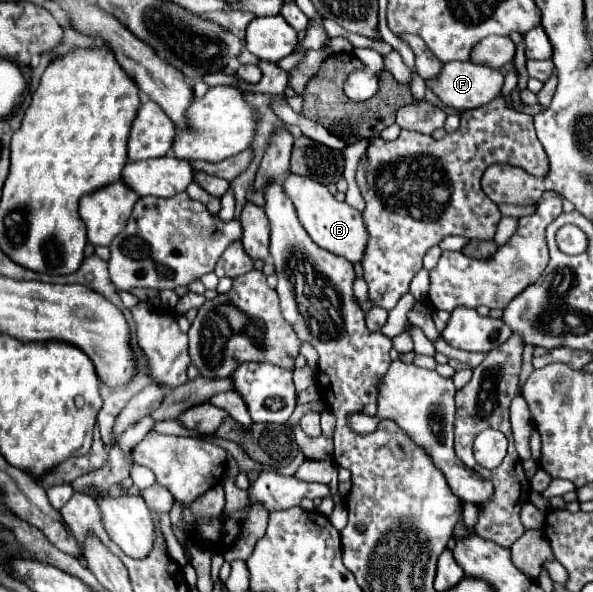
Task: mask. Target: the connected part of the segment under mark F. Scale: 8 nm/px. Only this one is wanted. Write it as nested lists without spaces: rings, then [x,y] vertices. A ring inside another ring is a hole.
[[[451,61],[443,65],[443,71],[437,79],[427,81],[427,87],[435,91],[435,95],[447,105],[453,107],[457,111],[467,111],[467,109],[475,109],[475,107],[483,107],[487,103],[491,103],[503,87],[503,73],[497,69],[489,69],[485,65],[477,65],[471,61]]]

